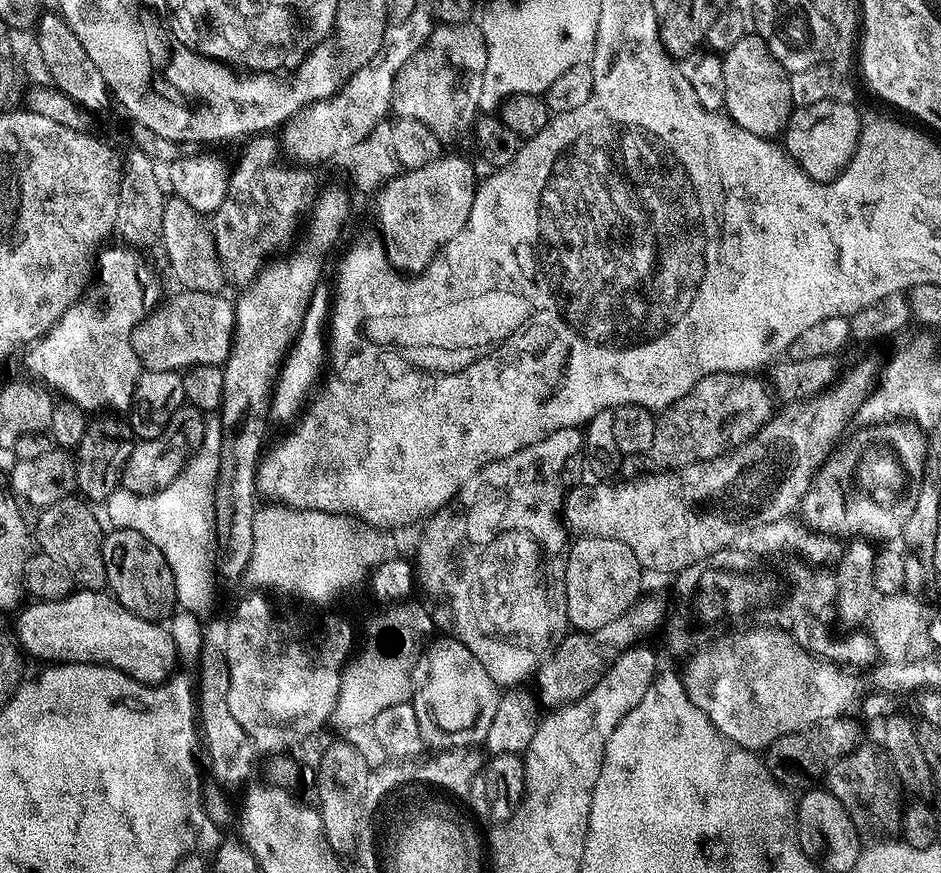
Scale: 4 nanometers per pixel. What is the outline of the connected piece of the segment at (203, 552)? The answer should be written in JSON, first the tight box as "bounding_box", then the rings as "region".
{"bounding_box":[102,419,224,618],"region":[[[205,419],[204,441],[188,460],[188,465],[180,471],[178,478],[170,482],[170,486],[147,498],[121,486],[112,491],[102,504],[112,528],[138,530],[142,538],[150,538],[150,542],[158,546],[174,574],[176,604],[184,607],[181,609],[185,613],[197,618],[207,617],[210,612],[208,558],[214,554],[212,485],[216,479],[223,437],[224,428],[220,425],[219,419]]]}

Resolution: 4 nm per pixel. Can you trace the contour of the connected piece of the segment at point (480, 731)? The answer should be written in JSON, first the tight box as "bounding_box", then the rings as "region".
{"bounding_box":[410,636,502,752],"region":[[[449,636],[438,638],[440,639],[429,647],[428,645],[425,647],[412,668],[410,703],[417,715],[418,728],[422,733],[425,747],[434,752],[469,749],[474,744],[473,741],[476,741],[476,744],[483,743],[486,734],[489,733],[502,692],[500,686],[490,678],[490,674],[478,662],[478,658],[475,658],[462,642]]]}

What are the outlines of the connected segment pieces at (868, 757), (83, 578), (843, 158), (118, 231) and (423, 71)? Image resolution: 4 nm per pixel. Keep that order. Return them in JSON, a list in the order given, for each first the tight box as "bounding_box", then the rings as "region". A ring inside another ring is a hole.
[{"bounding_box":[826,746,901,838],"region":[[[867,746],[858,747],[841,760],[831,761],[826,772],[826,790],[834,794],[838,802],[842,802],[842,810],[850,814],[850,822],[854,822],[857,832],[864,838],[880,838],[883,837],[880,836],[883,832],[895,833],[900,824],[901,811],[899,805],[896,806],[896,796],[892,793],[893,781],[882,763],[881,753],[877,749],[876,752]]]},{"bounding_box":[34,498,106,590],"region":[[[65,498],[57,504],[51,504],[49,508],[39,509],[37,516],[40,517],[36,520],[36,528],[34,524],[34,544],[39,551],[54,558],[54,562],[62,562],[62,566],[70,570],[73,581],[80,588],[100,590],[105,587],[106,580],[106,568],[102,566],[100,550],[100,524],[92,517],[92,512],[88,509],[91,507],[87,503],[72,499]]]},{"bounding_box":[782,98,862,180],"region":[[[839,98],[823,100],[814,106],[793,111],[784,125],[782,147],[793,163],[811,180],[833,180],[843,172],[848,159],[854,154],[861,127],[862,119],[850,105],[843,104]]]},{"bounding_box":[115,147,166,250],"region":[[[129,147],[129,152],[122,158],[120,185],[116,195],[115,235],[127,247],[143,250],[153,244],[159,245],[162,232],[162,210],[166,199],[166,188],[162,176],[156,173],[157,161],[152,160],[138,147]],[[161,184],[161,185],[160,185]],[[120,236],[121,237],[120,237]]]},{"bounding_box":[391,23,485,145],"region":[[[475,23],[433,27],[427,42],[396,72],[391,111],[430,126],[441,145],[462,139],[478,118],[485,58],[484,36]]]}]

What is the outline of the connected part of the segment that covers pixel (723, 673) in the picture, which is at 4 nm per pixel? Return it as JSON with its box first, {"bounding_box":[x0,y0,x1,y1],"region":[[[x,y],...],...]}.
{"bounding_box":[682,627,856,750],"region":[[[753,627],[752,632],[740,632],[737,636],[728,636],[725,640],[713,642],[697,651],[695,655],[687,661],[688,664],[682,671],[682,679],[684,681],[684,689],[690,698],[690,702],[694,702],[694,706],[698,706],[698,710],[702,710],[702,714],[706,714],[706,718],[710,718],[710,722],[714,725],[726,739],[731,740],[740,748],[749,750],[767,750],[772,743],[778,738],[782,738],[786,734],[794,734],[802,731],[803,728],[812,728],[816,724],[823,724],[825,720],[835,720],[845,715],[844,711],[851,706],[856,700],[856,680],[852,676],[847,676],[843,667],[837,666],[825,659],[819,659],[809,653],[806,649],[795,641],[793,636],[789,636],[787,632],[781,632],[776,628]]]}

